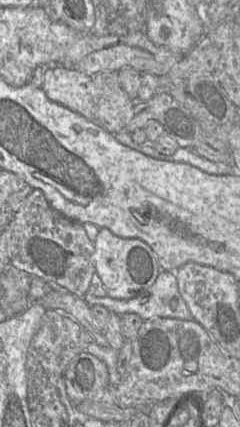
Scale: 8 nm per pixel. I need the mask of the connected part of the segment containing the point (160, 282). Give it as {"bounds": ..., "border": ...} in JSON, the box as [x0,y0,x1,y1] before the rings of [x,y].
{"bounds":[83,271,193,321],"border":[[[161,271],[147,291],[132,299],[95,297],[88,293],[83,298],[89,306],[100,305],[117,315],[134,313],[144,321],[153,318],[193,320],[186,302],[179,293],[177,279],[173,272],[169,271]]]}

